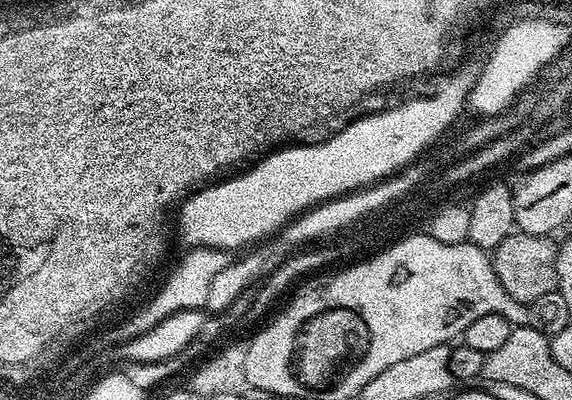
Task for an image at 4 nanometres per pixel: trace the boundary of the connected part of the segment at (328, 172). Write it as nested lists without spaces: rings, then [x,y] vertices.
[[[468,65],[448,89],[441,89],[426,95],[418,103],[412,103],[406,107],[396,107],[395,113],[379,117],[377,113],[370,113],[352,121],[338,135],[334,135],[329,141],[321,141],[319,145],[298,145],[277,149],[269,153],[263,161],[257,161],[251,169],[235,176],[227,181],[208,185],[205,189],[199,189],[197,193],[190,193],[183,198],[179,206],[180,212],[180,237],[185,241],[185,246],[194,249],[227,249],[235,251],[243,245],[251,246],[253,243],[263,242],[271,238],[277,231],[284,229],[289,222],[305,210],[321,202],[328,202],[341,195],[350,194],[353,191],[363,190],[373,183],[379,183],[393,174],[400,172],[398,163],[404,159],[404,147],[422,147],[422,143],[431,146],[435,137],[440,137],[461,116],[456,110],[460,105],[460,97],[464,97],[464,89],[472,85],[472,77],[476,77],[476,65]]]

